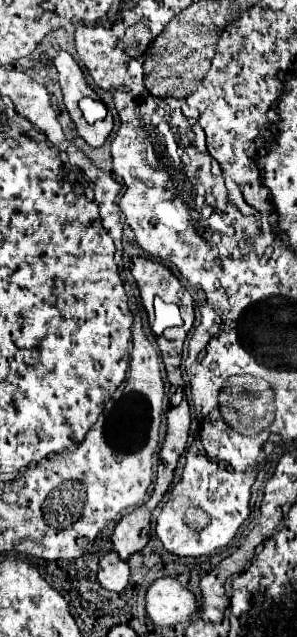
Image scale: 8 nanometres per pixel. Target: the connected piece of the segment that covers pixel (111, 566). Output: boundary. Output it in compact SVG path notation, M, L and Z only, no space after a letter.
M110 550L102 560L100 560L100 570L98 570L98 582L112 592L122 592L128 586L130 578L130 568L128 564L118 558L114 550Z

